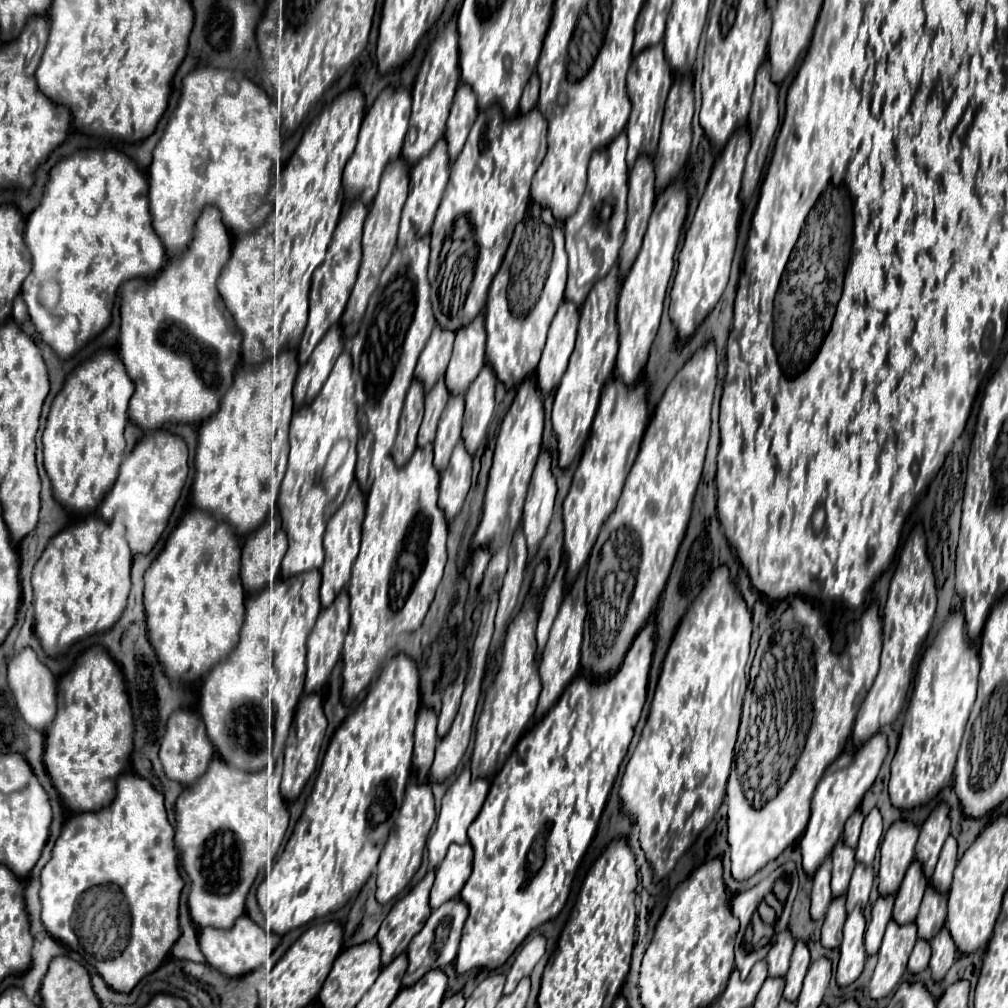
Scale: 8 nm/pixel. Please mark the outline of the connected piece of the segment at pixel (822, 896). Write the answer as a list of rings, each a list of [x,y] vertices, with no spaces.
[[[826,857],[822,861],[822,865],[818,867],[818,871],[814,873],[812,907],[810,907],[812,919],[824,917],[826,909],[828,909],[828,903],[832,901],[832,893],[830,893],[830,869],[832,869],[832,861],[830,861],[830,857]]]

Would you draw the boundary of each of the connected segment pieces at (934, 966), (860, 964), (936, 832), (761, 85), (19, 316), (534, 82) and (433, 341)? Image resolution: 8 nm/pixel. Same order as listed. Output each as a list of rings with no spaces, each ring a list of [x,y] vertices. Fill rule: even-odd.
[[[942,927],[940,933],[932,937],[930,945],[932,945],[932,959],[930,959],[932,979],[940,981],[956,959],[956,943],[952,941],[950,931],[946,927]]]
[[[856,907],[852,913],[848,913],[844,923],[844,939],[840,945],[840,961],[836,969],[836,981],[840,987],[850,985],[864,969],[864,927],[866,919],[862,915],[862,909]]]
[[[938,803],[924,825],[920,827],[920,837],[916,843],[916,861],[920,861],[924,875],[930,879],[940,855],[940,849],[950,833],[950,817],[948,817],[950,807],[946,803]]]
[[[764,61],[756,73],[756,87],[754,87],[754,95],[752,95],[752,109],[750,109],[750,117],[748,117],[748,127],[752,133],[752,147],[750,147],[750,153],[746,157],[746,169],[744,169],[742,191],[740,191],[740,197],[744,203],[750,199],[750,195],[758,187],[770,141],[778,129],[778,85],[770,79],[770,63],[768,61]]]
[[[18,293],[18,295],[16,295],[16,299],[14,299],[14,311],[12,311],[12,319],[14,319],[18,325],[22,325],[22,323],[26,321],[26,317],[28,317],[28,309],[26,309],[26,303],[24,303],[22,295]]]
[[[534,73],[530,77],[530,81],[526,83],[526,87],[524,87],[524,93],[522,93],[522,99],[520,99],[520,113],[530,111],[536,105],[536,101],[538,101],[538,87],[540,87],[540,81],[538,81],[538,75]]]
[[[434,325],[432,335],[424,345],[420,359],[416,363],[416,379],[424,383],[426,391],[428,387],[432,387],[432,383],[436,383],[440,375],[444,375],[450,353],[452,353],[452,343],[454,343],[454,331]]]

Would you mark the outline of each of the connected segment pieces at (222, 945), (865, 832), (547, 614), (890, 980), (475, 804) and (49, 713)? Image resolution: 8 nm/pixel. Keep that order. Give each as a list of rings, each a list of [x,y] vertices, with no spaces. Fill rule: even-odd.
[[[246,906],[244,915],[240,915],[234,923],[232,929],[216,929],[216,927],[202,927],[200,929],[200,949],[206,957],[206,961],[218,969],[220,973],[228,975],[228,977],[240,977],[250,973],[252,969],[260,967],[264,963],[266,956],[270,956],[277,945],[280,943],[281,937],[271,931],[266,931],[264,925],[254,923],[248,915],[246,915]]]
[[[872,809],[862,825],[862,833],[860,833],[860,841],[856,847],[856,861],[868,863],[872,865],[874,855],[880,847],[880,839],[882,839],[882,817],[878,809]]]
[[[562,559],[556,575],[554,575],[554,581],[548,585],[548,591],[544,595],[544,601],[542,601],[542,611],[540,611],[540,619],[538,619],[538,627],[536,627],[536,641],[538,641],[538,657],[542,655],[542,649],[544,649],[544,643],[548,641],[548,631],[556,619],[556,613],[560,609],[560,603],[562,603],[562,597],[564,597],[564,589],[566,589],[566,581],[564,581],[564,575],[566,575],[566,563]]]
[[[890,921],[886,925],[882,947],[878,951],[878,965],[870,981],[872,999],[882,999],[890,995],[894,987],[900,983],[900,977],[906,971],[908,955],[912,953],[916,939],[918,937],[914,923],[898,925],[896,921]]]
[[[468,765],[462,767],[456,781],[448,787],[448,791],[442,797],[442,807],[440,807],[440,813],[438,813],[438,819],[436,819],[436,829],[430,833],[428,843],[426,843],[426,849],[428,849],[428,855],[430,855],[430,867],[436,867],[444,859],[446,849],[448,849],[450,843],[466,843],[468,841],[466,829],[476,819],[476,815],[478,815],[478,811],[480,811],[480,807],[482,807],[482,803],[488,795],[488,787],[490,787],[488,779],[484,779],[484,777],[472,779],[470,767]]]
[[[26,647],[14,655],[14,659],[8,665],[8,683],[10,691],[16,699],[16,707],[24,721],[30,727],[46,729],[48,723],[52,723],[56,715],[56,677],[50,673],[50,669],[38,661],[38,655],[32,647]]]

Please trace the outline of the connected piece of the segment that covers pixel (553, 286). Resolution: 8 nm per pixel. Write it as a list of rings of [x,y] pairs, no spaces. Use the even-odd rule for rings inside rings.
[[[558,223],[552,229],[552,243],[554,243],[554,255],[552,255],[548,279],[544,283],[544,289],[540,293],[538,303],[534,305],[534,309],[524,319],[515,317],[508,307],[506,283],[508,283],[508,277],[510,277],[510,263],[514,259],[512,249],[504,255],[504,261],[502,261],[502,265],[500,265],[500,269],[498,269],[492,285],[490,285],[490,291],[488,291],[488,301],[486,301],[486,335],[488,335],[488,339],[486,339],[486,359],[490,361],[496,377],[506,387],[520,385],[520,381],[524,381],[524,377],[530,371],[536,369],[536,363],[540,361],[540,353],[542,353],[544,343],[546,343],[546,331],[548,331],[550,319],[556,313],[556,307],[564,299],[568,257],[566,257],[566,251],[564,251],[564,233],[562,233]]]

